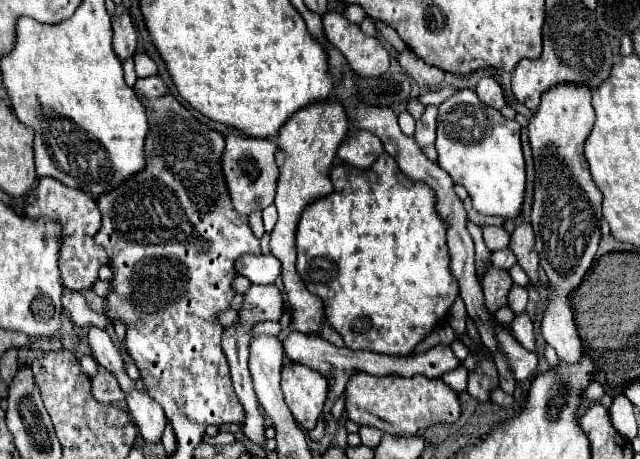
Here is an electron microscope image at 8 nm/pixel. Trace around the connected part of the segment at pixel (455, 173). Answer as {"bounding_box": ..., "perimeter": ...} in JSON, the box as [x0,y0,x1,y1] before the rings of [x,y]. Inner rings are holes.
{"bounding_box":[438,89,526,217],"perimeter":[[[462,89],[438,107],[438,165],[462,185],[478,213],[516,217],[522,209],[526,171],[520,147],[520,125],[484,105],[472,89]]]}

